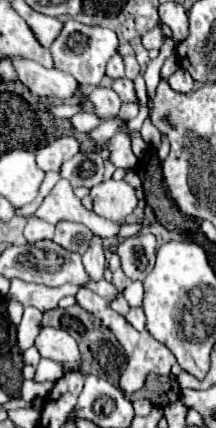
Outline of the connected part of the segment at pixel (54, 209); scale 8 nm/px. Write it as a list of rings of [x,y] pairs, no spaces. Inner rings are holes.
[[[60,178],[58,184],[52,188],[52,192],[42,200],[34,216],[50,224],[56,224],[60,220],[80,222],[88,226],[96,236],[102,236],[102,238],[114,236],[120,230],[120,224],[104,222],[104,218],[98,218],[94,212],[88,212],[82,206],[82,202],[74,196],[70,182],[66,182],[64,178]]]

